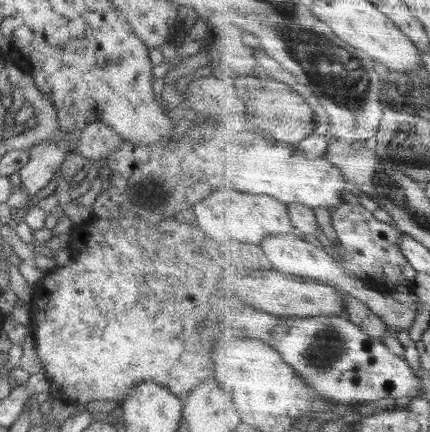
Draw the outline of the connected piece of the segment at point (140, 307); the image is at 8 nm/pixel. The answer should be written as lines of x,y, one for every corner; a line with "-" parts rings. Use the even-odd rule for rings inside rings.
120,216
120,218
100,218
92,219
90,223
80,223
74,227
69,237
71,244
71,259
72,264
68,266
56,266
56,269
51,272
45,273
40,282
34,286
32,299
30,301
29,310
32,316
32,335
36,341
35,351
37,351
38,357
42,362
42,371
48,375
48,380
52,383
52,390
54,393
58,393
58,399
64,402
72,402
75,405
85,404
91,401
108,401
119,402
128,397
128,391
138,385
138,383
144,383
144,381
150,381
158,383
164,386
168,391
175,393
177,396
183,398
196,387
202,383
202,379
208,379
214,375
214,361
212,361
212,345
220,339
220,337
236,337
234,333
240,333
240,337
250,337
250,339
260,339
264,343
272,344
272,341
276,341
274,338
274,329
280,327
284,323
284,316
277,316
272,312
264,311
258,307
254,307
248,302
238,296
238,292
232,288
232,290
226,290
226,288
220,288
221,282
231,280
234,282
236,279
242,279
253,275
262,273
262,271
274,271
274,263
268,254
264,251
261,244
253,244
252,242
241,242
238,240
226,240
225,242
217,242
212,239
204,230
200,229
196,223
182,223
180,219
176,218
176,221
172,217
162,218
158,224
152,224
152,222
146,222
144,218
140,216
-
114,235
118,237
124,237
128,239
126,245
122,247
114,247

